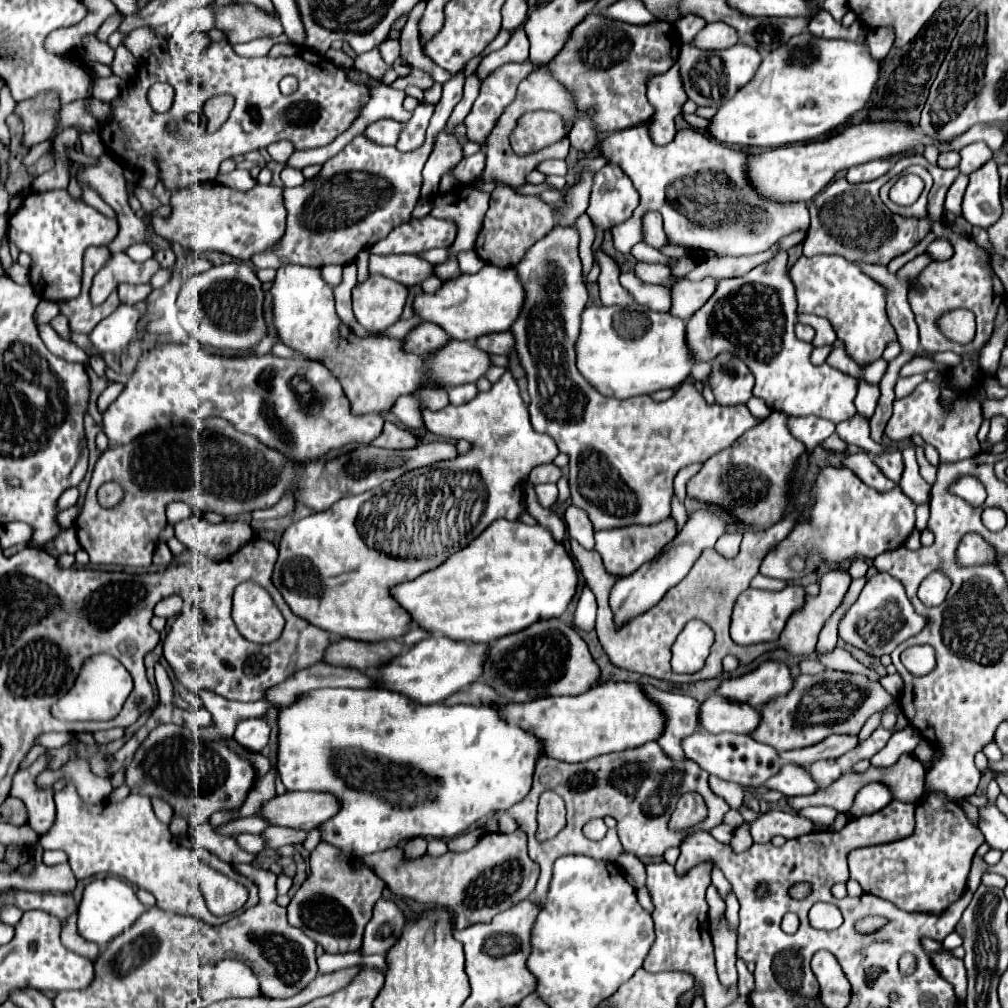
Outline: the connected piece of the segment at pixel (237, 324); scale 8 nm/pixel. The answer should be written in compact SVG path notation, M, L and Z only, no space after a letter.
M227 263L187 277L177 297L177 309L179 323L203 347L253 351L267 331L263 321L261 281L257 281L257 275L245 263Z

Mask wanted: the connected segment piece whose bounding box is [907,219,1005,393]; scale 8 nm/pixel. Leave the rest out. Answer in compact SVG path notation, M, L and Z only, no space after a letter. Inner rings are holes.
M945 219L933 221L931 233L937 239L949 239L955 253L947 261L929 263L917 275L917 281L923 283L921 291L919 289L909 289L907 299L909 299L909 305L911 305L913 313L915 313L915 321L919 325L919 337L921 337L923 351L929 351L929 353L931 351L953 351L953 353L957 353L961 357L961 363L955 365L953 369L949 369L945 373L945 377L955 381L955 385L965 393L965 391L973 389L981 381L981 367L979 367L979 361L977 361L977 353L989 341L989 337L991 337L991 333L995 329L995 317L997 317L999 305L1005 301L1005 289L1003 289L1001 281L997 281L997 275L993 273L993 269L989 269L989 257L985 257L985 251L979 245L973 245L973 237L957 235ZM953 309L969 309L975 315L977 335L967 345L947 341L941 335L939 327L937 327L939 315L945 313L945 311L953 311Z

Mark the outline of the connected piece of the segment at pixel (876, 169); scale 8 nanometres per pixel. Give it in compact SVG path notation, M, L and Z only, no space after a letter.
M869 161L865 165L853 167L847 171L847 181L849 183L865 183L865 181L873 181L881 175L885 175L891 169L891 161Z

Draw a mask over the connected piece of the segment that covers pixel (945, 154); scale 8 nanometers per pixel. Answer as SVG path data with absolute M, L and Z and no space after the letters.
M939 151L939 157L937 157L937 165L939 167L957 167L959 165L959 153L957 151Z

